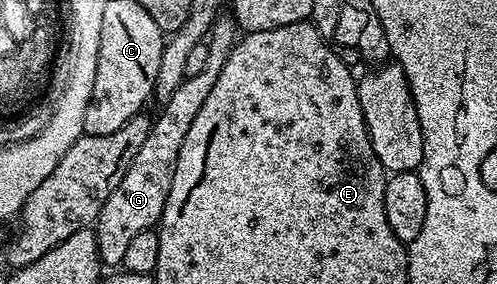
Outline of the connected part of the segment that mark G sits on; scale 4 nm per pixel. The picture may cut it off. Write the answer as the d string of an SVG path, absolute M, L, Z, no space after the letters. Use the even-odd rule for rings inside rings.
M221 16L213 24L209 37L206 39L209 48L209 60L205 62L205 69L197 72L197 76L186 76L182 84L169 96L169 100L162 103L159 115L154 115L149 136L145 136L145 144L137 151L137 156L133 156L133 164L121 176L121 184L113 188L113 196L105 200L105 208L101 208L99 219L96 220L93 227L95 239L97 240L97 252L99 261L104 267L119 268L123 265L123 257L129 249L130 242L133 241L140 232L158 227L159 218L165 212L165 200L169 200L169 184L173 184L173 172L177 164L177 156L181 152L181 144L185 144L185 135L189 132L189 127L193 125L193 120L197 112L201 112L201 107L205 104L205 99L209 97L209 92L213 92L213 84L217 84L217 76L221 76L221 68L225 68L225 60L231 55L231 47L237 41L237 27L234 17Z

